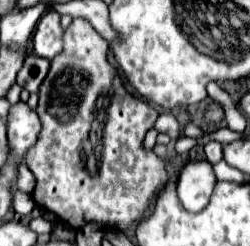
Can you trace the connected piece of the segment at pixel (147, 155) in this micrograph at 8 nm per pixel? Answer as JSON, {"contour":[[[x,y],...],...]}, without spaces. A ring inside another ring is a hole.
{"contour":[[[73,18],[63,34],[63,50],[51,60],[49,74],[39,88],[37,114],[43,128],[35,146],[25,154],[25,162],[37,182],[33,190],[35,202],[75,230],[89,222],[97,222],[101,228],[127,230],[145,216],[155,190],[167,182],[165,162],[143,148],[143,138],[159,114],[145,100],[127,92],[121,76],[107,62],[107,50],[109,44],[87,20]]]}

